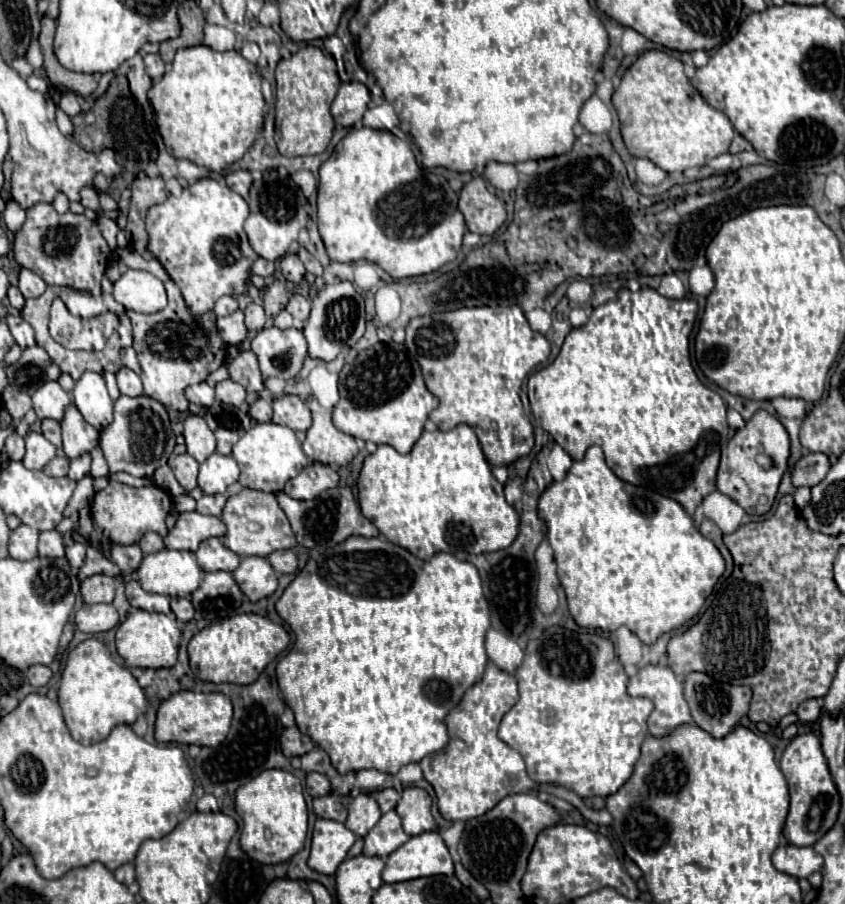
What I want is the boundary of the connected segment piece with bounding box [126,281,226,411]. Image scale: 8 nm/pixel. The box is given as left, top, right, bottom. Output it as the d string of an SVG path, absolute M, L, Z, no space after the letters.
M166 281L166 287L168 305L162 311L152 315L126 311L126 315L132 321L134 349L142 365L140 379L144 383L144 395L160 401L166 409L186 411L188 399L184 397L184 389L192 383L206 381L206 377L226 361L226 343L218 335L214 311L208 311L206 315L194 315L186 307L176 283Z

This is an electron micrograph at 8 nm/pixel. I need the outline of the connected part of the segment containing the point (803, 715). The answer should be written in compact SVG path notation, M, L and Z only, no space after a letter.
M806 699L804 703L800 703L796 713L798 713L800 721L814 723L820 717L820 703L818 703L818 699Z

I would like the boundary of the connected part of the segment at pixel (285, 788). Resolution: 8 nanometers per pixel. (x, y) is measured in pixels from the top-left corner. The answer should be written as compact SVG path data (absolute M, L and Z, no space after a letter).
M266 769L258 777L250 779L236 791L236 813L242 817L244 829L240 833L240 847L244 849L246 855L252 859L258 859L260 863L284 863L304 847L306 831L308 831L308 811L306 811L306 801L302 795L302 785L300 779L294 777L288 771L282 769Z

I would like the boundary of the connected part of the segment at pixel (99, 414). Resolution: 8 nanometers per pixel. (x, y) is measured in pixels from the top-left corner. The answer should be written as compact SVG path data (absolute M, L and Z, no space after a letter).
M86 371L72 389L74 405L82 413L82 417L98 431L112 423L112 405L114 401L108 395L106 381L100 373Z

